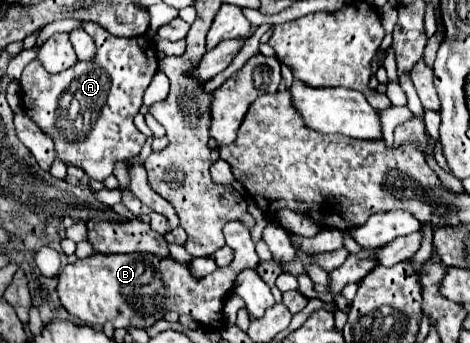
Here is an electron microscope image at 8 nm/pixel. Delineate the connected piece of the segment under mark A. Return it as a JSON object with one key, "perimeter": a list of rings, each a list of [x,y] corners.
{"perimeter":[[[86,24],[84,28],[96,44],[102,44],[102,50],[96,52],[96,58],[92,62],[78,62],[76,66],[58,74],[46,72],[38,60],[32,60],[24,68],[20,78],[20,98],[24,112],[36,122],[38,128],[42,128],[42,132],[54,138],[58,160],[66,166],[72,164],[76,168],[82,168],[92,180],[104,182],[104,174],[112,174],[118,160],[134,158],[146,142],[146,136],[134,126],[134,116],[142,106],[144,90],[148,88],[154,72],[158,70],[158,58],[154,42],[146,36],[118,38],[98,24]]]}

